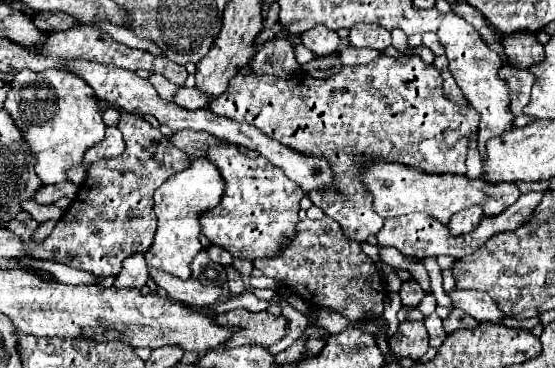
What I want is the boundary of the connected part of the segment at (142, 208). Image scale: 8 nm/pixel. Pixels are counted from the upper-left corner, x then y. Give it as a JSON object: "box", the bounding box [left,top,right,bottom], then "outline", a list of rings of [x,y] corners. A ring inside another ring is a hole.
{"box":[33,113,191,277],"outline":[[[121,113],[117,127],[123,133],[123,139],[127,145],[125,153],[119,155],[117,159],[103,159],[101,163],[95,163],[87,171],[87,179],[79,187],[77,197],[73,199],[71,207],[65,209],[65,215],[57,221],[55,229],[47,237],[47,241],[41,245],[33,245],[35,257],[59,261],[63,265],[93,273],[97,277],[107,277],[107,275],[117,275],[121,271],[121,261],[127,255],[145,253],[151,247],[155,227],[157,227],[157,217],[153,213],[153,193],[171,175],[187,169],[191,165],[191,161],[185,151],[177,149],[165,135],[161,135],[159,129],[151,127],[141,115]]]}

